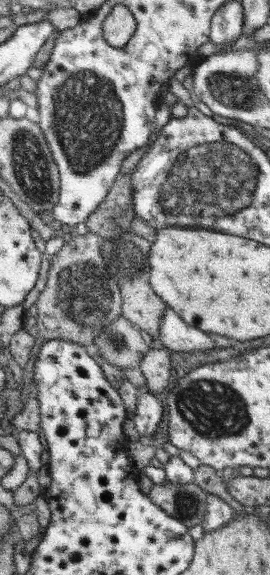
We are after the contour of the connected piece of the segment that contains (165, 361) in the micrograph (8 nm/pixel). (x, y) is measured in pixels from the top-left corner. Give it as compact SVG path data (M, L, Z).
M150 349L140 364L147 378L148 391L152 394L160 394L168 384L172 376L172 349Z

